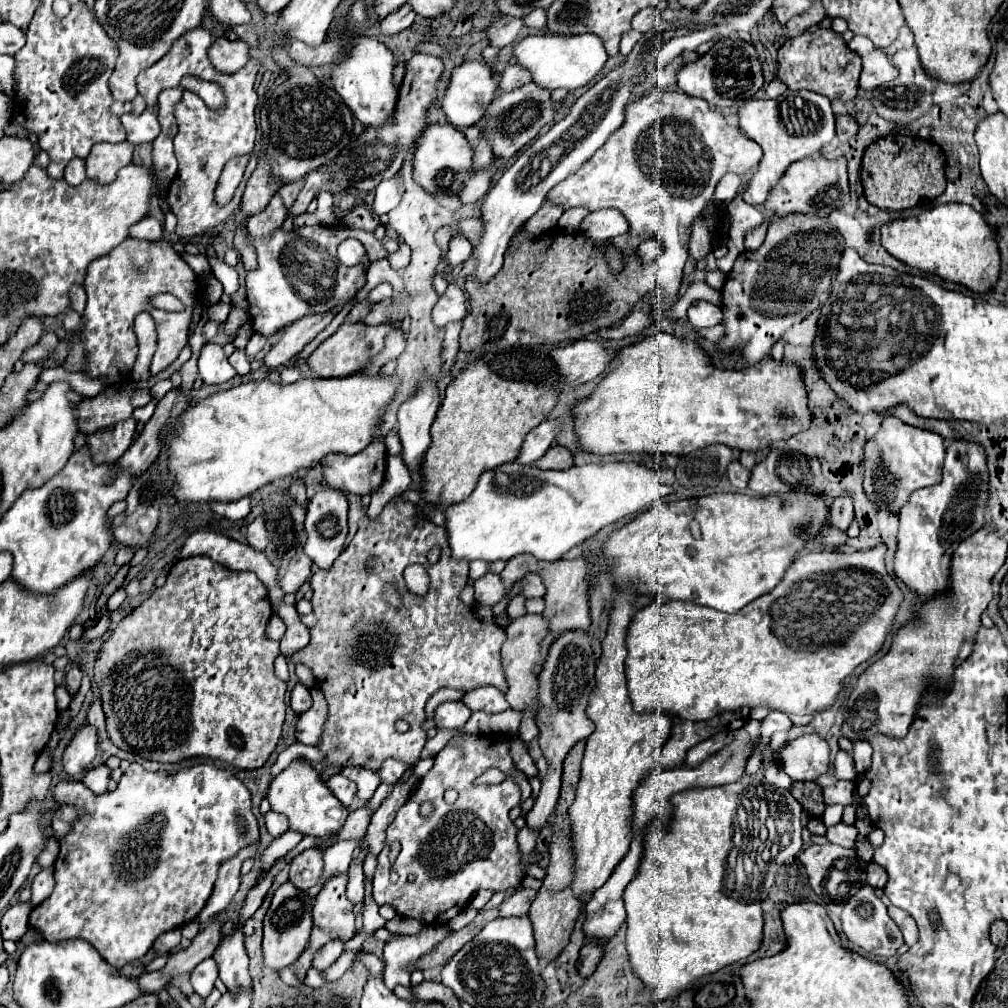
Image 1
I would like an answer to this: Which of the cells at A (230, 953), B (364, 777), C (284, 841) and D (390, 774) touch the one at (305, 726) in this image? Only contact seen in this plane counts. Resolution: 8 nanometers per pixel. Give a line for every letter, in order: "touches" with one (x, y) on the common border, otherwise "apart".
A: apart
B: apart
C: apart
D: apart

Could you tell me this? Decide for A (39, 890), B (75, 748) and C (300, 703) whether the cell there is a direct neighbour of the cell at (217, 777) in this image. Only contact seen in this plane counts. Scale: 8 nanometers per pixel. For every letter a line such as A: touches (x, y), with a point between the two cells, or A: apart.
A: touches (52, 889)
B: touches (74, 778)
C: apart

